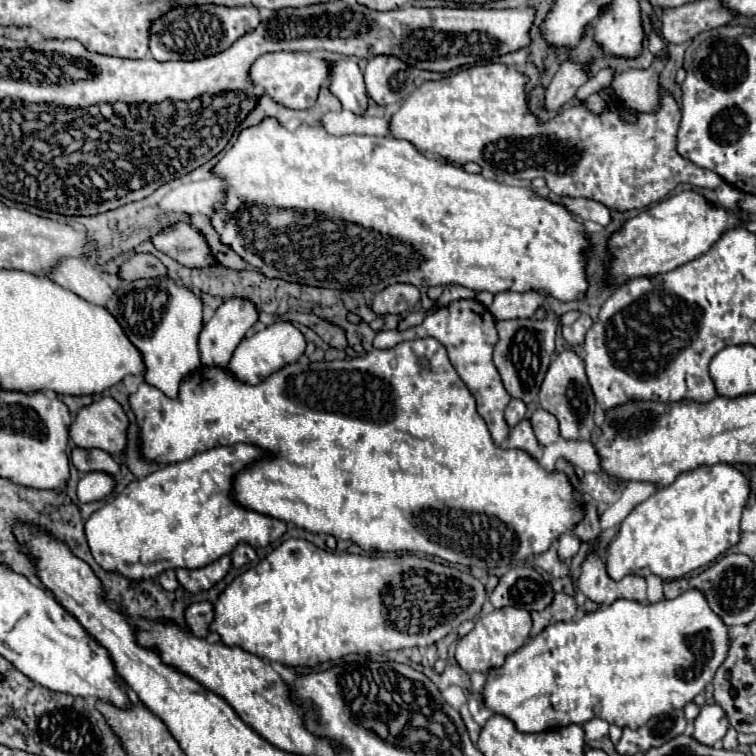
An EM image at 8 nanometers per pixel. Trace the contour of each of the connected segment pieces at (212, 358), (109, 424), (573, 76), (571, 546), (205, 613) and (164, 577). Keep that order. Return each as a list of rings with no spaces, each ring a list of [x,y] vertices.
[[[242,298],[226,300],[200,332],[198,348],[202,364],[228,366],[238,342],[256,322],[258,310],[252,302]]]
[[[102,398],[80,408],[70,426],[70,438],[78,448],[100,448],[112,456],[124,454],[128,444],[128,416],[114,398]]]
[[[564,60],[552,78],[548,92],[546,92],[546,110],[558,110],[562,104],[566,104],[576,90],[588,80],[586,64]]]
[[[566,532],[560,536],[560,540],[558,540],[558,558],[560,560],[568,562],[570,558],[574,558],[578,554],[578,550],[580,550],[580,540],[572,532]]]
[[[196,602],[186,608],[186,624],[194,636],[206,638],[210,634],[210,622],[214,620],[212,602]]]
[[[166,570],[166,572],[162,572],[160,576],[158,576],[158,582],[166,588],[166,590],[176,590],[180,584],[178,584],[178,580],[176,580],[176,574],[174,574],[174,570]]]

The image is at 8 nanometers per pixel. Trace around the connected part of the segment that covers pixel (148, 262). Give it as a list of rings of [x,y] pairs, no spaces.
[[[134,254],[126,264],[120,268],[120,278],[126,282],[134,282],[138,278],[158,278],[168,276],[166,266],[152,254]]]

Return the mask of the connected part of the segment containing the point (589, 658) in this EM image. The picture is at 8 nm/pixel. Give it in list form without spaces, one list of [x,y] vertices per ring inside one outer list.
[[[688,590],[684,594],[680,594],[674,600],[658,600],[658,602],[634,602],[634,600],[616,600],[612,606],[602,606],[596,612],[588,612],[586,616],[582,616],[580,620],[570,620],[570,622],[556,622],[548,628],[544,628],[536,638],[532,638],[528,644],[524,644],[518,652],[510,654],[504,662],[502,668],[498,670],[490,670],[488,672],[488,680],[486,686],[482,690],[486,706],[492,708],[496,714],[504,714],[506,718],[510,718],[516,728],[520,732],[542,732],[546,728],[552,726],[566,726],[566,724],[584,724],[592,718],[602,718],[608,724],[616,724],[620,728],[640,728],[644,726],[652,716],[658,714],[666,714],[670,710],[676,708],[684,708],[688,702],[692,702],[698,694],[702,694],[706,690],[706,686],[712,682],[718,666],[724,662],[726,658],[726,650],[730,648],[730,634],[728,634],[728,626],[722,622],[722,618],[718,618],[718,614],[714,614],[706,602],[706,596],[700,590]]]

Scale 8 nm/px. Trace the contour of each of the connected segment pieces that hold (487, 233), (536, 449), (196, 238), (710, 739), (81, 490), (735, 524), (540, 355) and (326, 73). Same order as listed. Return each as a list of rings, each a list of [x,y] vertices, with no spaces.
[[[266,118],[254,128],[246,128],[240,132],[236,144],[224,154],[224,158],[216,164],[214,174],[222,176],[228,184],[226,188],[226,204],[222,210],[216,210],[212,218],[212,226],[220,234],[222,242],[228,244],[236,254],[240,254],[250,266],[262,270],[262,274],[270,278],[282,278],[288,282],[322,286],[322,288],[338,288],[338,290],[356,290],[356,292],[382,292],[384,288],[406,282],[414,286],[448,286],[458,284],[466,286],[474,292],[488,290],[492,294],[512,290],[512,292],[546,292],[560,302],[584,300],[588,292],[586,280],[586,252],[590,250],[590,238],[580,222],[574,220],[572,212],[562,204],[552,202],[540,196],[536,190],[528,186],[508,186],[496,182],[492,178],[484,178],[482,174],[468,174],[460,166],[454,166],[444,160],[428,158],[416,150],[408,140],[398,138],[380,138],[380,136],[332,136],[322,126],[300,126],[298,130],[286,130],[276,118]]]
[[[522,420],[518,422],[518,426],[514,426],[510,430],[510,440],[508,440],[508,448],[520,448],[526,450],[528,454],[532,454],[534,458],[542,456],[542,446],[538,444],[534,432],[532,432],[532,424],[530,420]]]
[[[178,222],[164,230],[162,234],[152,238],[156,250],[168,254],[182,266],[198,268],[198,266],[216,266],[218,260],[210,254],[210,246],[206,238],[190,224]]]
[[[706,704],[694,720],[694,738],[706,746],[714,746],[728,730],[726,712],[718,704]]]
[[[88,472],[78,482],[78,500],[94,502],[106,498],[114,488],[114,478],[104,472]]]
[[[732,464],[700,466],[696,470],[680,474],[670,486],[658,490],[654,496],[638,504],[622,522],[616,542],[606,552],[608,574],[614,580],[622,580],[628,574],[648,576],[656,574],[662,580],[674,580],[714,562],[720,554],[732,548],[740,540],[740,516],[750,496],[748,478]]]
[[[554,314],[546,316],[544,320],[536,320],[536,322],[532,322],[530,318],[498,320],[496,328],[498,328],[500,340],[494,346],[494,364],[502,376],[502,382],[512,398],[518,398],[518,400],[530,404],[538,398],[540,384],[552,362],[558,320]]]
[[[274,52],[260,56],[252,68],[250,78],[254,84],[264,86],[266,94],[276,102],[292,108],[292,110],[306,110],[314,106],[318,98],[318,90],[330,80],[330,66],[332,62],[310,52]]]

